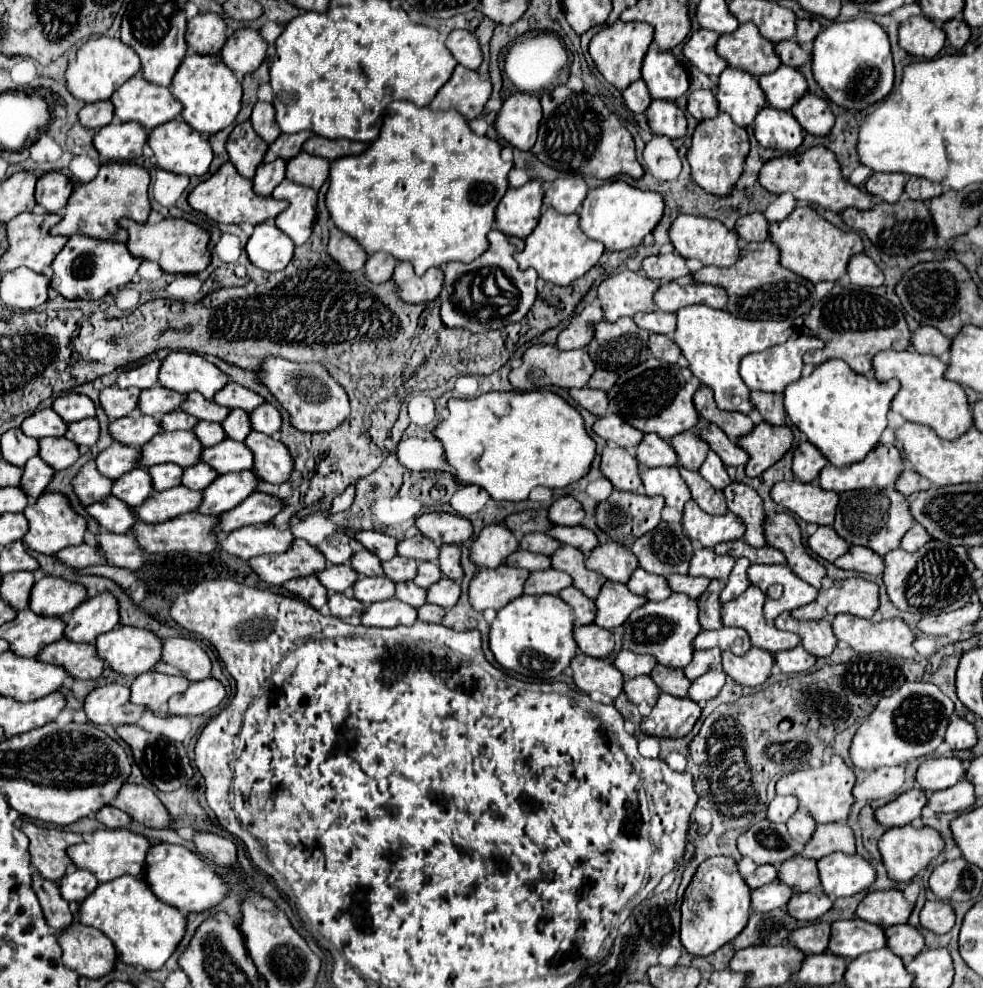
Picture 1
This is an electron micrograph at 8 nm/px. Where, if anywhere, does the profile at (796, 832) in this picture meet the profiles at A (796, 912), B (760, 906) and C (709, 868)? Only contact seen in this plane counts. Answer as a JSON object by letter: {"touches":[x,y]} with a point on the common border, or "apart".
{"A":"apart","B":"apart","C":"apart"}

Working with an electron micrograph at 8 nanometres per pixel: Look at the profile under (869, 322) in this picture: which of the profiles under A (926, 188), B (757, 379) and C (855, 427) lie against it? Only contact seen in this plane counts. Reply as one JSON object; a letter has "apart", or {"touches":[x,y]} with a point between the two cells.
{"A":"apart","B":{"touches":[814,349]},"C":{"touches":[844,362]}}

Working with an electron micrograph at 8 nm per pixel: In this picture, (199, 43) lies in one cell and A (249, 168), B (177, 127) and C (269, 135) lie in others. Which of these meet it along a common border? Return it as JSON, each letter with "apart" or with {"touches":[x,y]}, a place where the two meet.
{"A":"apart","B":"apart","C":"apart"}

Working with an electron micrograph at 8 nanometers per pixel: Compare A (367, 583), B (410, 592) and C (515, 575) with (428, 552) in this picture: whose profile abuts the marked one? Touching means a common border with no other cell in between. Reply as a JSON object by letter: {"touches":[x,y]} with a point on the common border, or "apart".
{"A":"apart","B":"apart","C":"apart"}

